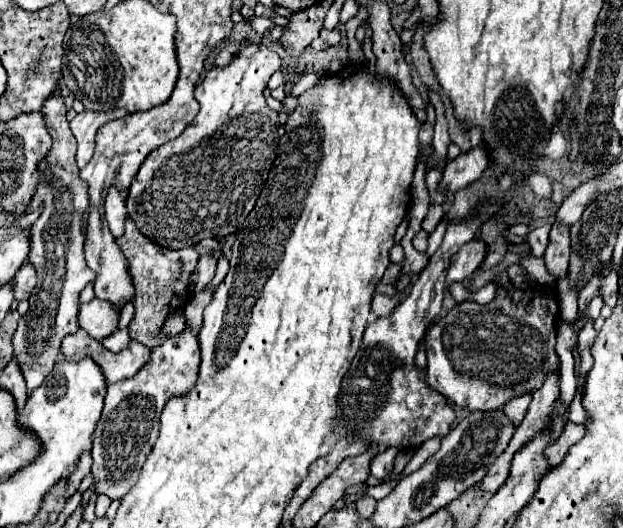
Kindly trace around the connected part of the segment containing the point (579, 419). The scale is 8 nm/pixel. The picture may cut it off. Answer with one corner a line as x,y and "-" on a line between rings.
577,387
574,399
570,403
570,416
568,419
576,424
585,424
588,420
588,415
584,410
582,403
582,390

